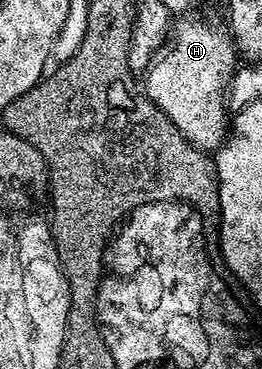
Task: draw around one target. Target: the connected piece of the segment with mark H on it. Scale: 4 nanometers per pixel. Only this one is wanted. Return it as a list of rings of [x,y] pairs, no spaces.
[[[185,17],[174,20],[169,38],[162,44],[164,47],[152,57],[147,67],[145,94],[167,114],[179,134],[194,147],[211,153],[222,147],[229,135],[227,98],[231,77],[237,70],[237,48],[226,26],[218,27],[207,19],[181,18]]]

